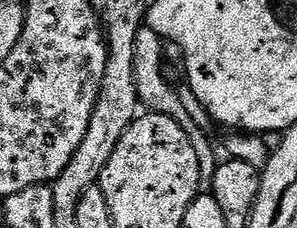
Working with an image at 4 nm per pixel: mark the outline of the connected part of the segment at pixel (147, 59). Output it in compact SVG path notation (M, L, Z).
M144 27L141 33L137 35L134 50L134 80L137 81L138 97L148 112L169 116L170 119L177 121L177 125L180 125L181 129L184 130L185 137L188 137L197 154L197 161L200 166L200 180L198 181L200 194L210 194L213 174L219 164L219 156L217 157L206 133L201 129L180 95L167 81L163 71L163 47L165 48L164 40L157 33L153 33L151 28Z

